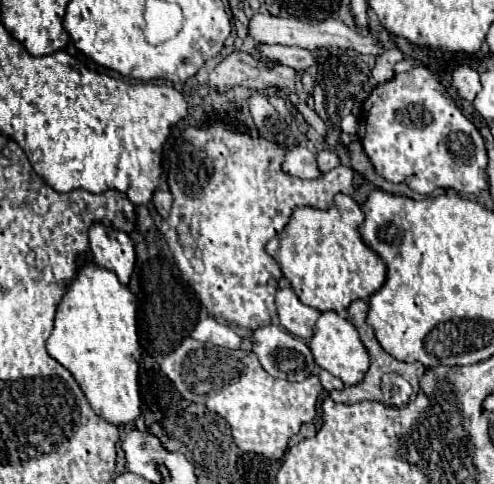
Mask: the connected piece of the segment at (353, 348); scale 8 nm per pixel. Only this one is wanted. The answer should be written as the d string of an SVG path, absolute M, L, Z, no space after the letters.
M321 312L321 316L317 318L317 324L315 324L315 334L313 334L311 342L309 342L309 348L313 352L315 362L323 370L327 370L333 376L341 378L343 384L357 384L357 382L361 382L363 374L369 368L369 356L367 356L365 346L359 340L357 330L353 328L353 324L347 318L341 318L335 312Z

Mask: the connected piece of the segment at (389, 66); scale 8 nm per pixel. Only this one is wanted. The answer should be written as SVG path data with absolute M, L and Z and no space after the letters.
M398 48L386 49L383 54L376 56L372 75L377 84L384 83L394 76L393 67L395 62L400 61L402 58L403 54Z

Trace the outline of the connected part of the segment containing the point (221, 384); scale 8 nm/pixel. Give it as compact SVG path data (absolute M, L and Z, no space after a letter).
M185 338L177 350L167 354L161 370L183 398L203 402L231 424L235 444L241 452L255 452L267 458L281 458L287 450L287 440L299 432L303 422L315 418L317 400L323 390L317 376L309 376L303 382L277 380L261 368L253 352L201 344L193 338Z

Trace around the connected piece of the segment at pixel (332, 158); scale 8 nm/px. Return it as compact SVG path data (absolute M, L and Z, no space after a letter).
M323 150L323 152L317 154L317 164L319 164L319 170L321 170L321 172L329 172L329 170L333 170L335 166L339 166L341 160L339 160L337 152L333 152L333 150Z

